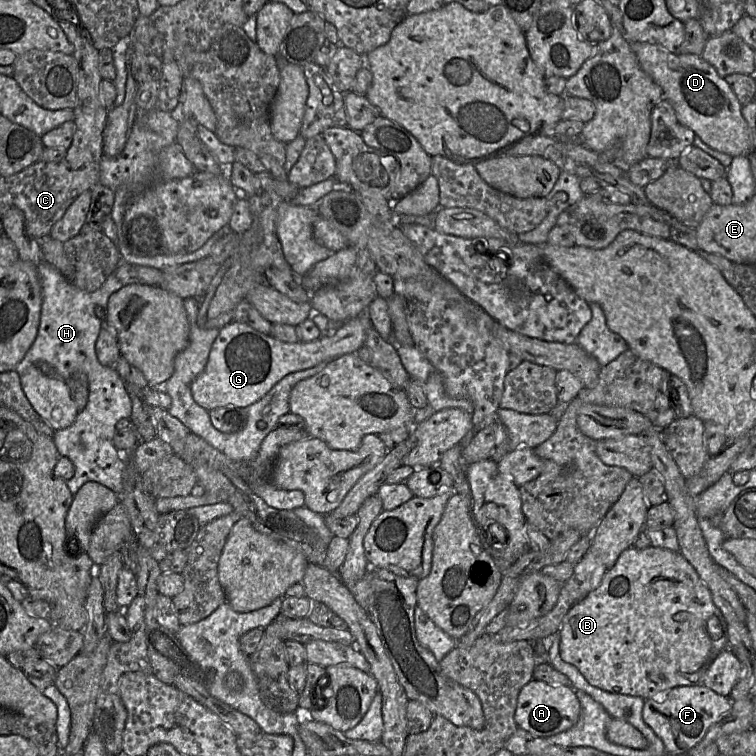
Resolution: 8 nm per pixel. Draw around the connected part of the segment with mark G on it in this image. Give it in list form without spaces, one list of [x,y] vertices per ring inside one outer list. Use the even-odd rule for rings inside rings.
[[[359,317],[338,325],[331,335],[311,341],[283,342],[247,324],[232,321],[219,330],[204,371],[191,383],[195,402],[206,410],[222,406],[247,407],[260,400],[284,376],[305,370],[344,354],[356,353],[365,342],[366,333]]]

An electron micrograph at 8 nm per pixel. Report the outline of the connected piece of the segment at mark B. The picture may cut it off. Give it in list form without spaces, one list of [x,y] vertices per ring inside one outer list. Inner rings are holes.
[[[654,546],[644,549],[630,547],[624,550],[615,565],[604,574],[600,585],[570,608],[558,632],[560,634],[561,658],[575,666],[590,685],[610,693],[639,696],[645,700],[675,687],[703,685],[703,676],[712,662],[722,651],[730,649],[727,621],[714,604],[709,588],[695,568],[679,551],[673,552]]]

